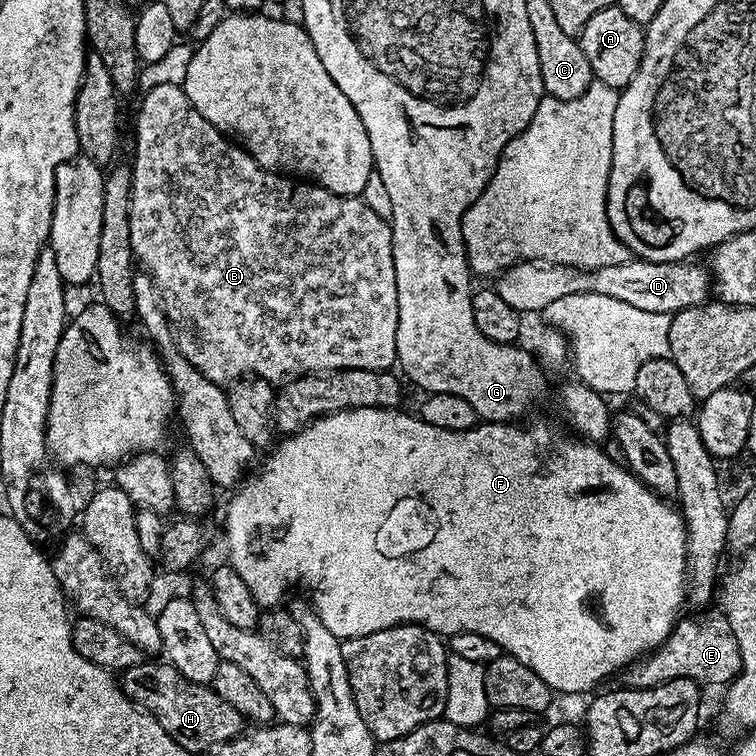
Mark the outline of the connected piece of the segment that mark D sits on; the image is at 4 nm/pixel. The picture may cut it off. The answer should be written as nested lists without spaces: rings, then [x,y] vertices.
[[[633,258],[614,266],[572,268],[568,264],[522,260],[499,273],[494,287],[498,294],[502,294],[503,300],[521,314],[540,314],[550,306],[550,302],[558,302],[558,298],[580,298],[585,294],[592,298],[618,298],[618,302],[626,302],[638,310],[675,314],[709,299],[714,284],[709,269],[692,263],[696,262],[650,262]]]

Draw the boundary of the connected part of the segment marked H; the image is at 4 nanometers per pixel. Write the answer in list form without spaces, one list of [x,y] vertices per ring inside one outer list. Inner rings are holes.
[[[141,662],[133,668],[127,668],[122,674],[124,693],[140,708],[145,708],[153,718],[182,746],[189,754],[196,752],[211,753],[220,744],[240,735],[245,731],[246,721],[230,702],[215,692],[207,684],[190,682],[178,670],[167,662],[147,664]]]

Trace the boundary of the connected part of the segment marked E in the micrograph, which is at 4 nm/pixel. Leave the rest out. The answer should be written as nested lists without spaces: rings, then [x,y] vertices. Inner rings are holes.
[[[712,610],[701,611],[704,612],[701,616],[685,615],[677,620],[676,625],[672,627],[672,633],[657,648],[651,649],[643,659],[632,661],[619,673],[619,683],[625,688],[653,688],[659,684],[670,682],[674,678],[686,678],[688,676],[691,680],[703,682],[705,685],[707,685],[706,683],[721,684],[721,686],[731,684],[742,666],[742,654],[738,648],[738,638],[734,636],[734,630],[730,628],[728,617],[724,615],[723,611],[708,611]]]

